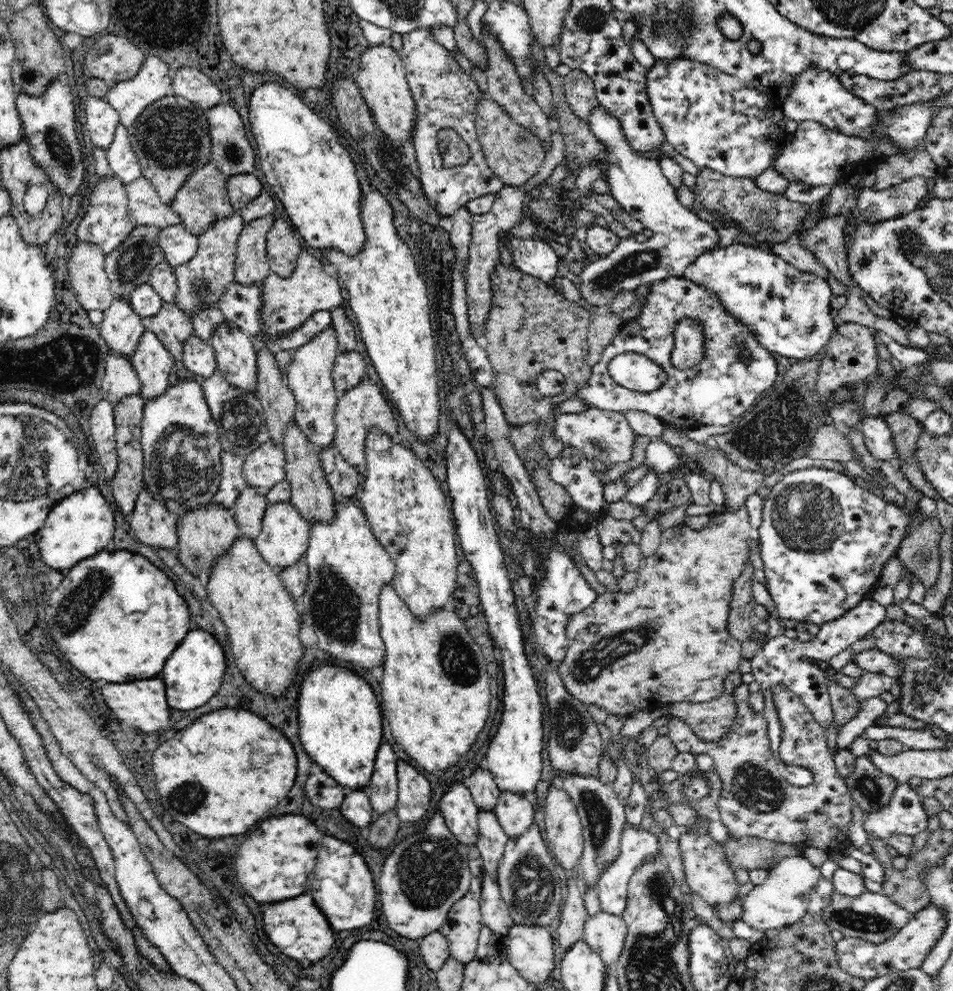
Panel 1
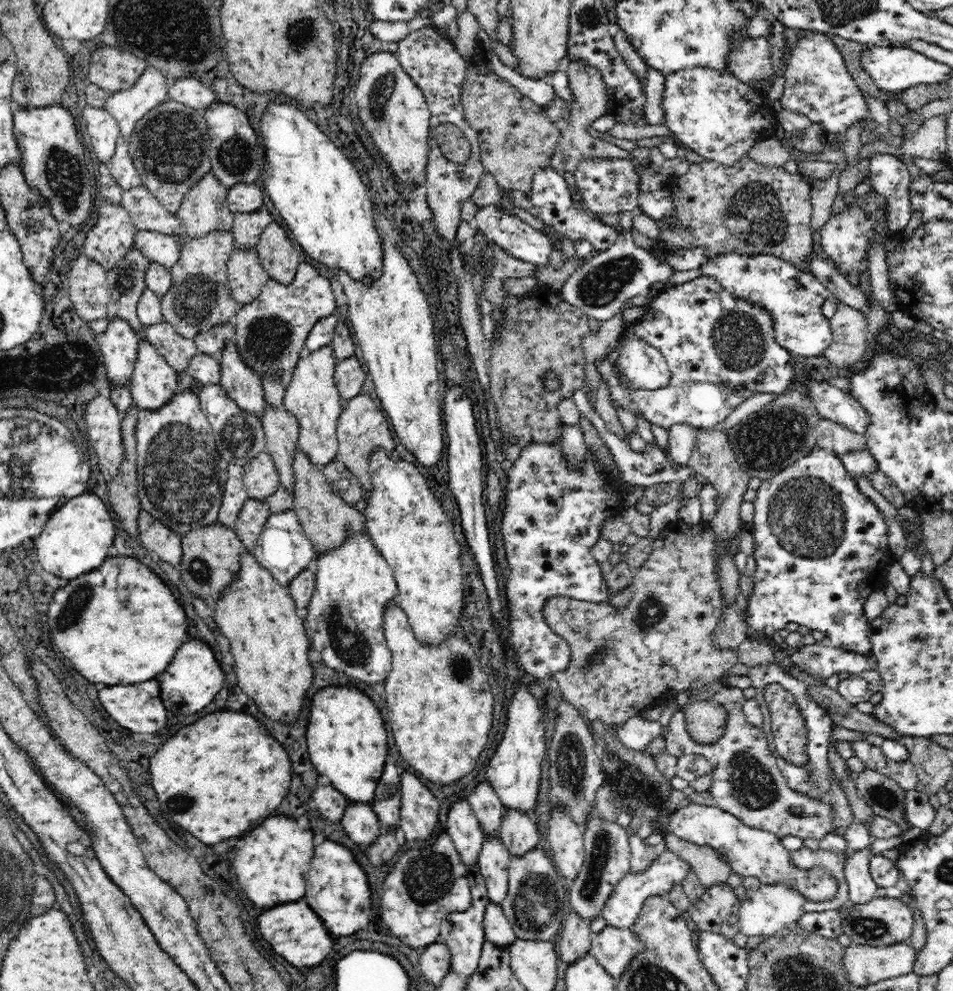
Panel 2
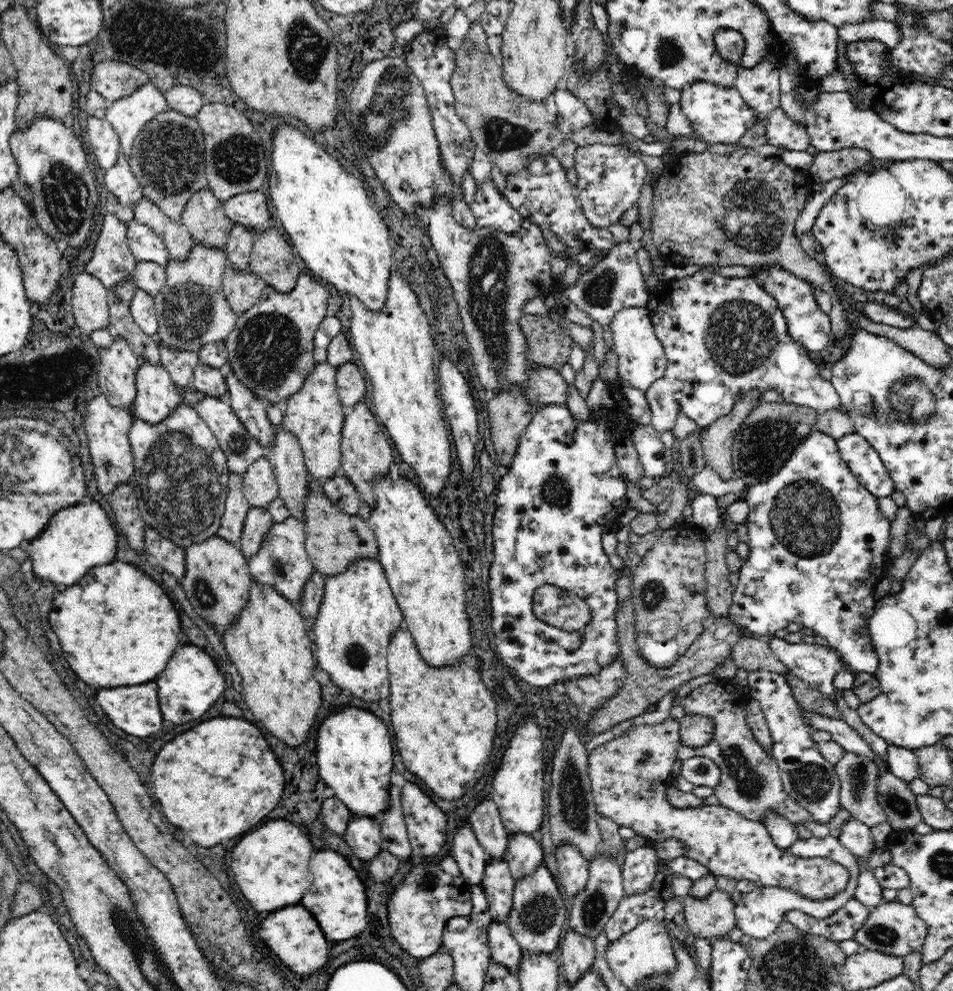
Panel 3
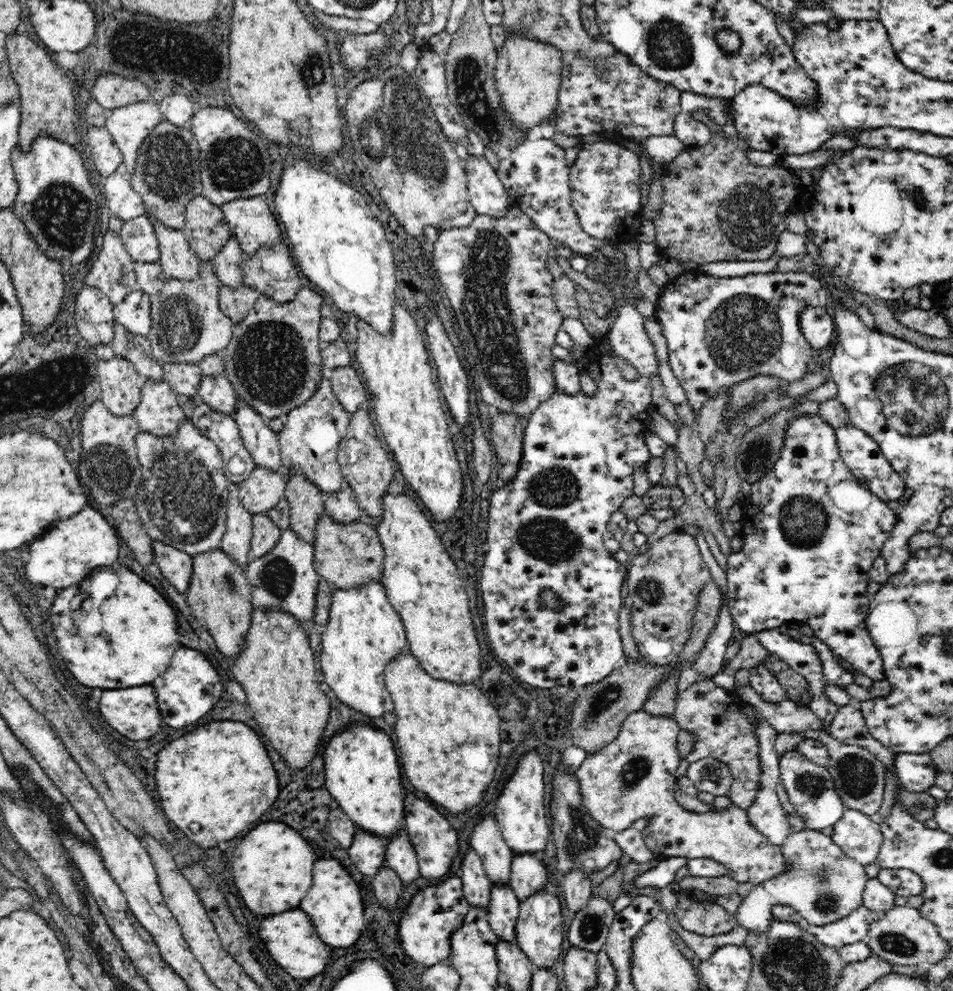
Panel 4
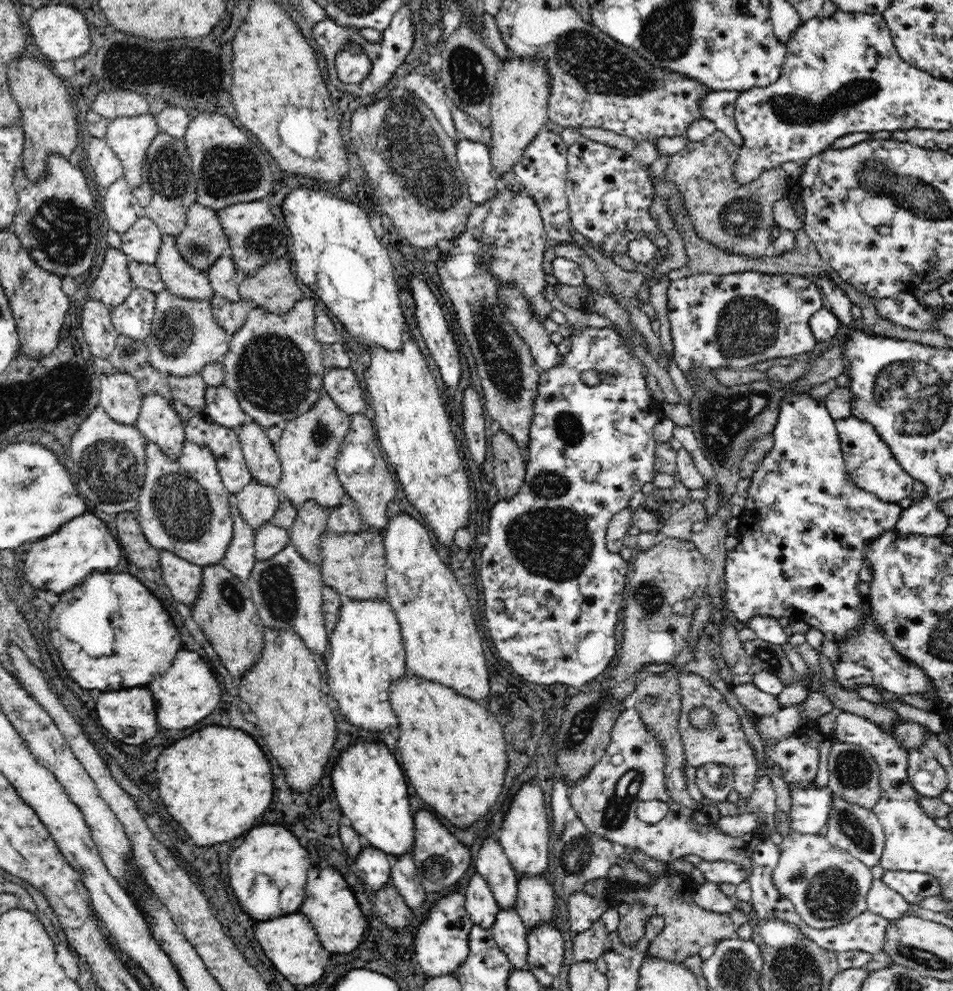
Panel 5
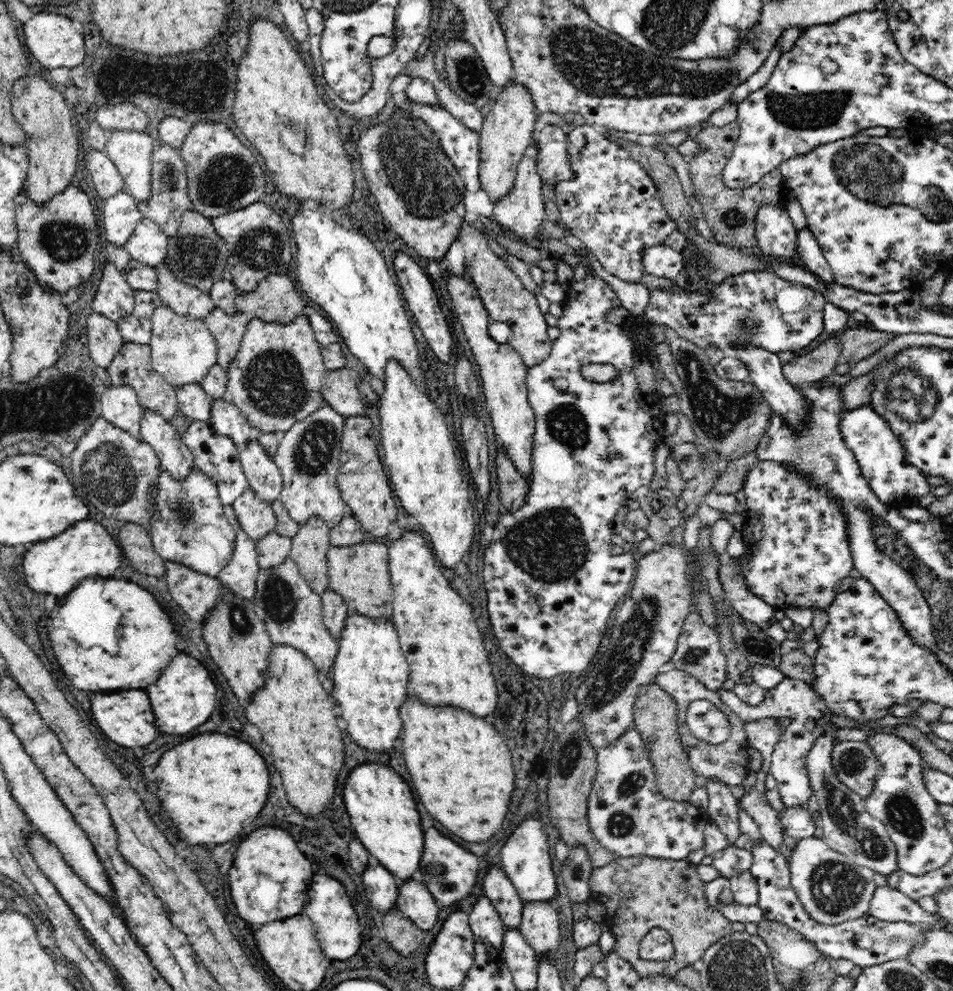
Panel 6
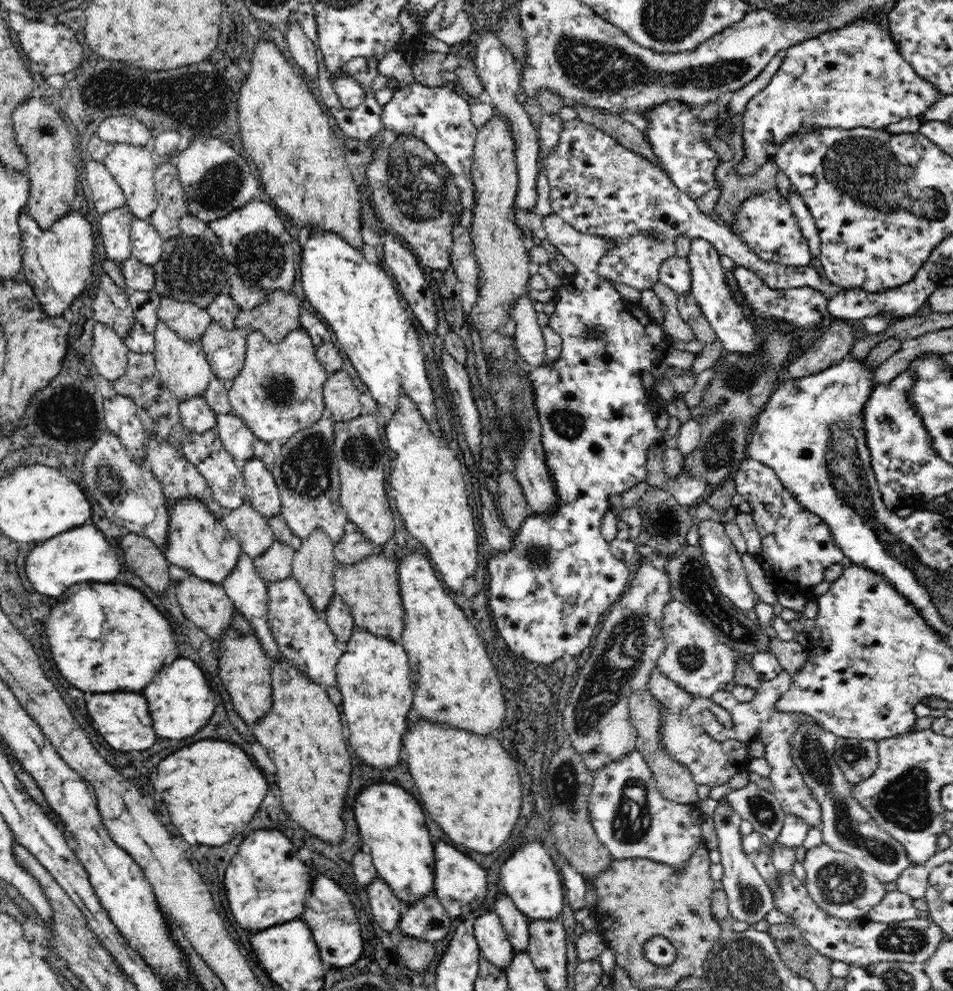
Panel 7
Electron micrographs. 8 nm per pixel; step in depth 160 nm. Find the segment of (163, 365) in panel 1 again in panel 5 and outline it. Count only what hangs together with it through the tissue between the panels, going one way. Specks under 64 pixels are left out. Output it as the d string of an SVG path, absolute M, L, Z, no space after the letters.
M160 394L143 395L141 411L134 425L148 441L156 443L172 459L180 456L186 442L182 424L174 407Z

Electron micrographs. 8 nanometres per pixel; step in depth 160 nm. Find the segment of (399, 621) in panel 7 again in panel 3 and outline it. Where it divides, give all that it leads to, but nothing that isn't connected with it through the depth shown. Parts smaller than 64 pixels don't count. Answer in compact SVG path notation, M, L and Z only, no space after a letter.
M310 477L309 480L309 493L305 496L304 504L304 517L306 517L305 530L306 530L306 551L315 571L324 574L325 576L336 576L348 570L348 565L352 564L356 559L378 556L377 539L374 535L373 529L367 524L365 514L357 514L351 516L343 512L338 506L334 505L322 490L320 480Z

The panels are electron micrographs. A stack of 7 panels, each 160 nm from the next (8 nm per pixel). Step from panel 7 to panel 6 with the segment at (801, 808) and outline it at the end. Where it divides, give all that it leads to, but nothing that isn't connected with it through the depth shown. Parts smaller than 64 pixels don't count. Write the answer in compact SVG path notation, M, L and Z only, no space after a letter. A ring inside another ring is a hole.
M785 677L778 686L765 691L764 700L758 706L748 706L734 694L733 690L720 688L717 693L720 695L722 702L730 707L742 719L742 722L750 720L751 717L780 719L785 716L791 718L791 723L783 732L780 742L776 742L776 746L774 746L769 773L776 779L776 789L778 789L786 809L806 806L808 798L813 795L808 769L806 769L806 754L814 746L814 740L818 736L822 736L831 726L830 718L832 714L828 705L826 705L826 701L822 697L818 697L818 693L805 681L788 677ZM706 699L689 704L686 724L696 738L710 744L722 744L731 733L728 717Z

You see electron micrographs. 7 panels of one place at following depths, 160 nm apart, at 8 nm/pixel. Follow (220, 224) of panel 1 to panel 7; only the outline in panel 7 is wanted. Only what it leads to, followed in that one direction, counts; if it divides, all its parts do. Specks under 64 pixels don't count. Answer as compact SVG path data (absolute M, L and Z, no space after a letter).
M160 320L157 322L155 329L153 355L155 356L155 365L160 373L161 380L172 391L172 394L180 399L180 402L188 397L202 395L213 374L210 363L206 359L206 353L202 349L201 340L192 339L186 341Z

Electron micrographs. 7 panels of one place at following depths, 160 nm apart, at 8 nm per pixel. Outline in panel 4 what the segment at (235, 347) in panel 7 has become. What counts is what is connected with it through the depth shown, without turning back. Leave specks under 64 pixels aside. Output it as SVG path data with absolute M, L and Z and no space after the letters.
M221 285L218 305L220 305L220 311L226 317L230 318L234 323L239 323L246 318L250 309L254 308L254 304L256 304L260 295L261 292L258 289L250 286L242 285L238 288L230 288L226 285Z

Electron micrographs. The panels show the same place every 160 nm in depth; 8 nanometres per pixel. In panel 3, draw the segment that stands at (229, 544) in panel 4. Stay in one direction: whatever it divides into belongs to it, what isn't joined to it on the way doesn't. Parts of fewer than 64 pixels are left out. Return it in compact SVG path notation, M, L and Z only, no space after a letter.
M229 474L225 512L217 533L217 536L234 544L239 550L244 522L251 508L242 490L242 478L241 474Z

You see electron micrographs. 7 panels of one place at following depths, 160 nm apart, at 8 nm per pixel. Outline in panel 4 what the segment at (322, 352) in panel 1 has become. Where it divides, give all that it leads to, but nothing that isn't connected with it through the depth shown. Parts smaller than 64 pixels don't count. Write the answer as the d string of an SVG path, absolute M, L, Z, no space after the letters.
M322 378L317 391L298 408L287 414L287 422L277 432L282 464L279 470L287 480L290 469L298 469L304 477L314 483L324 495L338 492L344 486L338 464L338 449L346 436L351 415L337 400L329 378Z

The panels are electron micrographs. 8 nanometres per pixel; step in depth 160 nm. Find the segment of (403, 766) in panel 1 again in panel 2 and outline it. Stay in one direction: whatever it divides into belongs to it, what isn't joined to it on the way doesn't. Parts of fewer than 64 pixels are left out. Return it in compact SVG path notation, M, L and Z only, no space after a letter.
M404 771L401 774L401 807L398 826L404 831L406 840L428 840L438 824L438 810L440 810L440 802L438 798L426 788L426 784L416 778L414 774Z

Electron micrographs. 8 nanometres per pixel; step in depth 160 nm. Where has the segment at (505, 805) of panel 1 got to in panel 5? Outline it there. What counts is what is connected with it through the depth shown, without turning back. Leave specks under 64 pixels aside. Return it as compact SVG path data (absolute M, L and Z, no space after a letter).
M522 875L518 879L518 892L515 898L515 909L518 911L522 922L526 925L527 929L537 927L540 923L554 922L554 891L542 875Z

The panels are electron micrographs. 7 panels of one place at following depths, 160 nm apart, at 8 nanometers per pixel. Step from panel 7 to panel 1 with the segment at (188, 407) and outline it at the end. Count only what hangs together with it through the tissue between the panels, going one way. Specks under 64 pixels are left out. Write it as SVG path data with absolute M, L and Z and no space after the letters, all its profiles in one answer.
M164 303L160 312L141 319L145 330L150 330L162 341L175 360L183 358L183 344L195 332L193 322L176 303Z

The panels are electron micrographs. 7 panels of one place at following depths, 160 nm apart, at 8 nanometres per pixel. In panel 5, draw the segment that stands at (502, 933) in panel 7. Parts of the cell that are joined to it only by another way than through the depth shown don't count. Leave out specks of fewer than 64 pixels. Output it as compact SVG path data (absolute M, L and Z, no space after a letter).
M478 872L471 876L465 888L465 907L473 925L482 925L482 928L491 930L499 906L490 885Z

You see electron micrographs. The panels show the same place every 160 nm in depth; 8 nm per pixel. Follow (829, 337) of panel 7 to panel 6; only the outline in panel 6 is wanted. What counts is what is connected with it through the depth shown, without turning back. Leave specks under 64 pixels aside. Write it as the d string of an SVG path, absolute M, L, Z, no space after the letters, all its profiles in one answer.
M838 334L818 344L810 352L782 364L783 375L792 385L800 386L812 381L823 381L833 373L841 356Z

